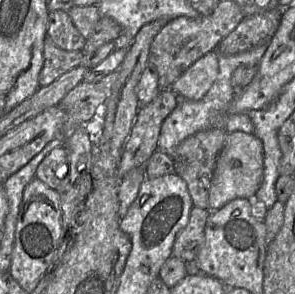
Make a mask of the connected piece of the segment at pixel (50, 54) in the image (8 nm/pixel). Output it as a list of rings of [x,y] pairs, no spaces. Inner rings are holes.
[[[47,35],[43,48],[44,63],[39,74],[40,87],[46,87],[61,75],[81,65],[82,51],[66,51],[57,47]]]

